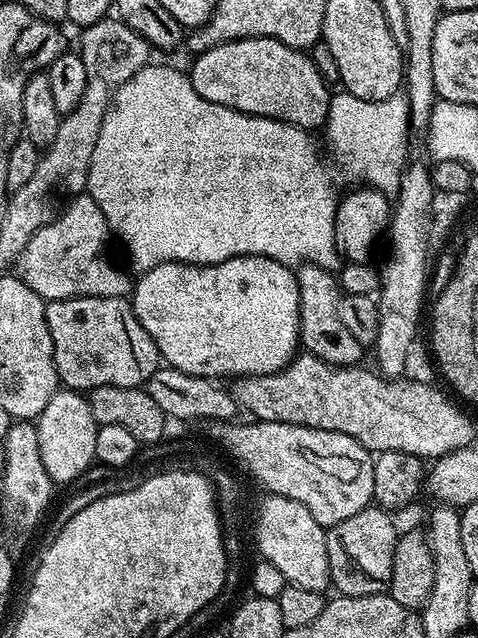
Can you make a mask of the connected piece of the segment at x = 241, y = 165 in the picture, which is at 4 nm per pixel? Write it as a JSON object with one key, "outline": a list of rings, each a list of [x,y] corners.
{"outline":[[[149,63],[147,66],[140,68],[134,75],[121,84],[116,89],[116,95],[112,97],[112,102],[108,106],[108,112],[104,116],[102,122],[102,130],[98,130],[98,142],[94,142],[94,154],[90,158],[90,166],[88,167],[88,187],[86,189],[87,195],[94,198],[94,202],[98,202],[98,206],[102,210],[102,214],[106,218],[106,222],[112,227],[115,239],[121,240],[124,243],[126,251],[132,255],[134,263],[140,267],[140,270],[147,270],[156,268],[160,264],[199,264],[201,266],[206,264],[221,264],[235,256],[265,256],[271,260],[277,260],[289,266],[299,266],[305,262],[310,264],[317,264],[327,270],[336,270],[341,267],[342,257],[339,248],[336,247],[336,209],[338,205],[338,192],[336,196],[336,188],[332,185],[332,176],[326,169],[320,165],[320,160],[316,157],[316,148],[312,145],[312,140],[307,131],[296,127],[294,124],[287,124],[281,120],[271,120],[269,116],[247,116],[245,112],[239,112],[233,108],[226,106],[218,106],[214,102],[206,102],[206,98],[202,98],[202,94],[198,94],[198,90],[194,90],[191,79],[187,75],[184,76],[176,68],[167,68],[164,64]]]}

